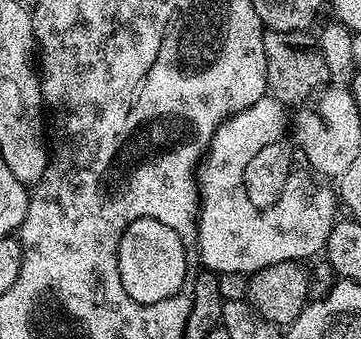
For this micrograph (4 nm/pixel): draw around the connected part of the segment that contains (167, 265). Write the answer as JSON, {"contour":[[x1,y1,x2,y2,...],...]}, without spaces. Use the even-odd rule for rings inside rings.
{"contour":[[140,219,128,227,127,234,120,239,119,258,120,276,127,287,134,289,135,300,140,303,156,303,157,300,171,298,185,288,188,271,188,251,183,247,183,241,171,225,160,223,154,219]]}

